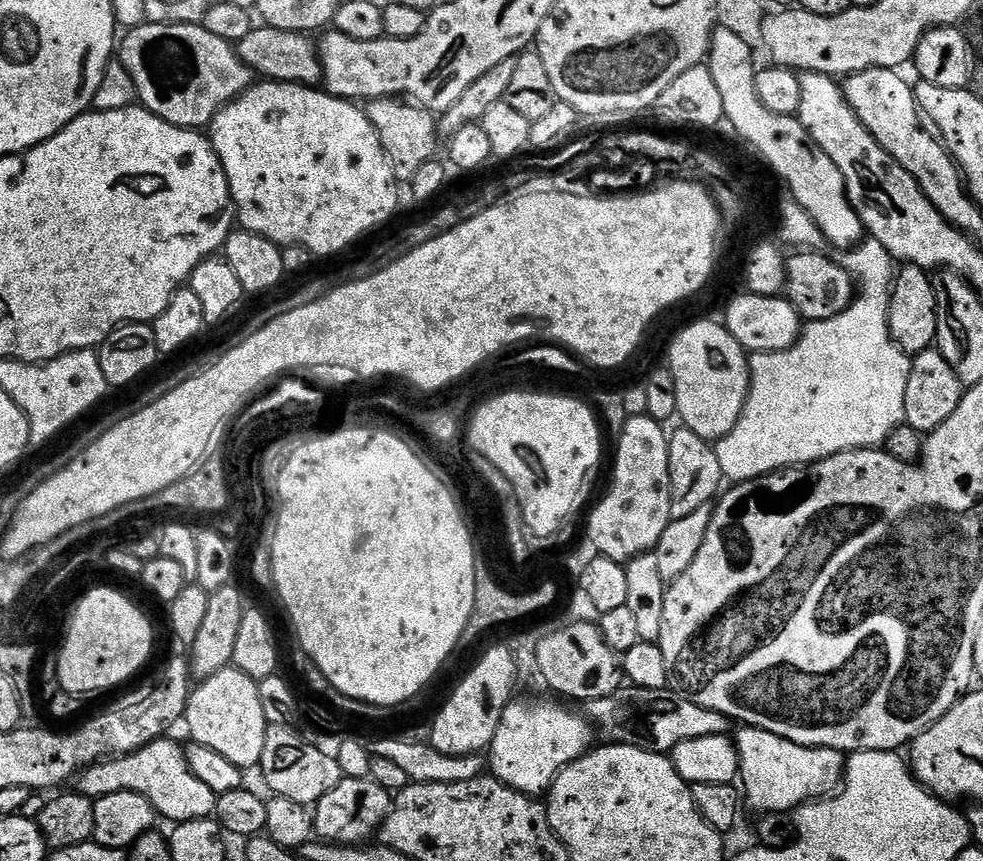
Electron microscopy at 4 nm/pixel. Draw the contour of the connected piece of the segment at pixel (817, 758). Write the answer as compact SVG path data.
M752 726L735 733L734 743L740 755L739 783L742 796L756 814L791 813L802 804L827 797L841 787L844 778L845 753L833 748L807 748L790 742L766 728Z

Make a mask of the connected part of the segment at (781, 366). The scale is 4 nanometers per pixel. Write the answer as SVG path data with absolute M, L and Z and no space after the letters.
M865 238L847 253L846 267L848 273L854 277L858 285L858 298L853 299L850 307L837 313L832 318L825 320L810 320L803 325L796 343L789 348L783 348L778 352L753 352L748 361L748 397L744 403L744 409L740 412L740 417L736 419L734 425L726 435L715 441L714 447L721 477L728 482L739 482L741 480L757 480L759 476L766 476L770 472L787 470L793 466L807 466L813 462L825 460L828 456L839 456L845 452L850 452L854 448L875 449L887 441L888 436L898 425L905 423L904 407L906 406L906 382L910 378L912 361L909 353L906 353L896 345L896 340L890 334L888 325L888 297L890 289L894 283L894 261L892 255L884 249L882 242Z

